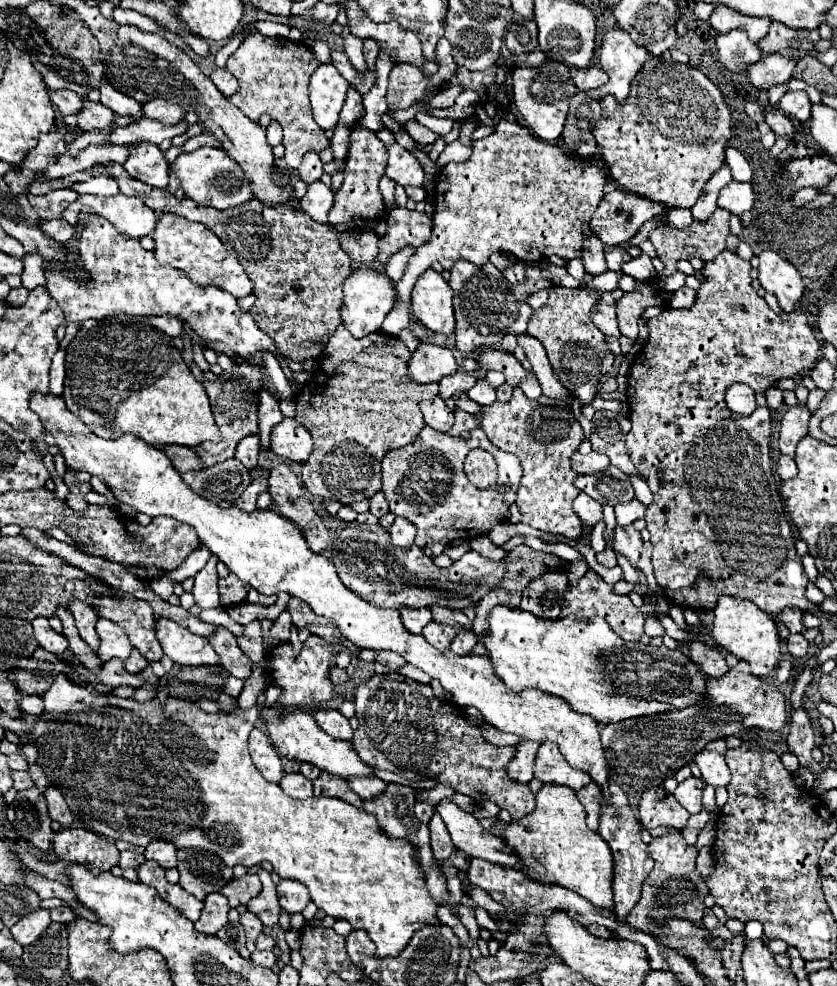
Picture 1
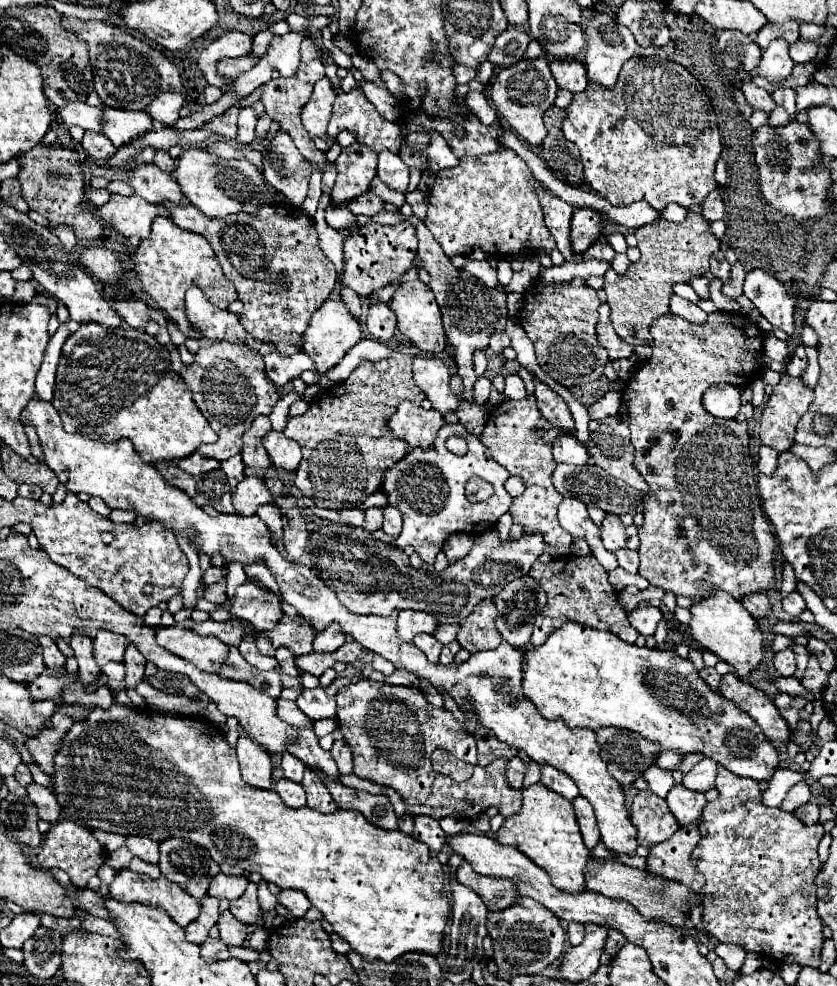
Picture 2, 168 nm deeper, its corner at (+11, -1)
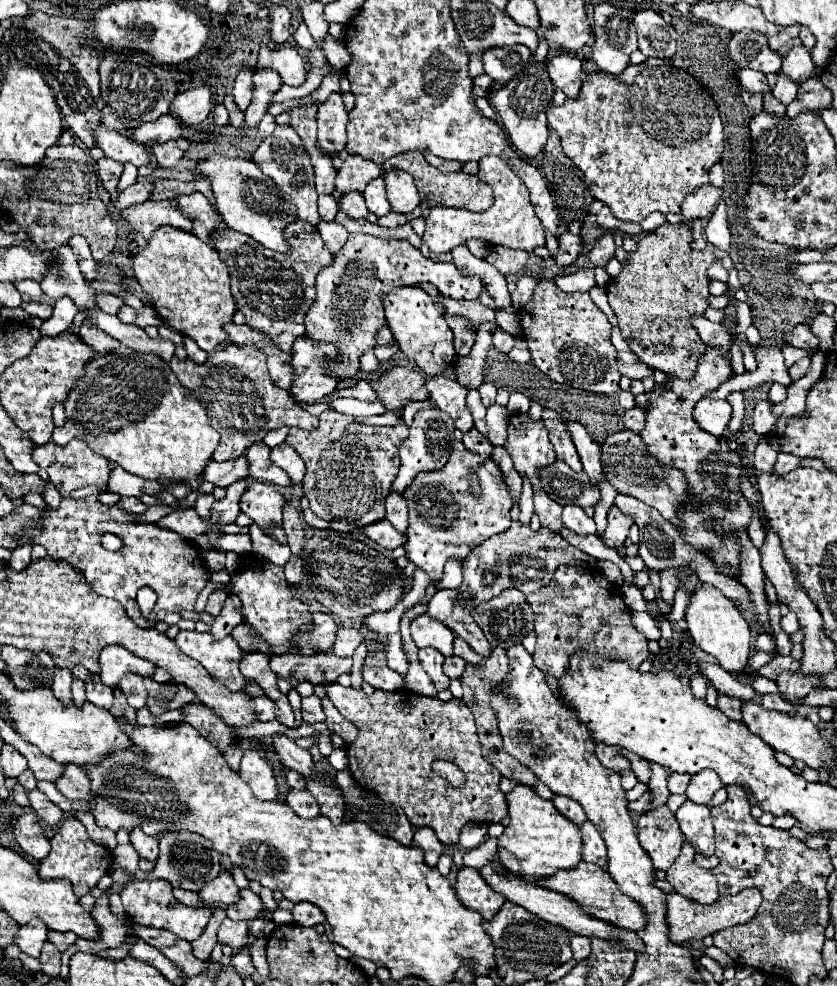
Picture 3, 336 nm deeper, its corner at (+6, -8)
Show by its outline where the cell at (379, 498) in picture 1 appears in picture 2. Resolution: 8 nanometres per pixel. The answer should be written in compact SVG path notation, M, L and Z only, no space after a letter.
M370 507L370 509L366 509L364 511L364 529L366 531L376 531L376 529L380 529L380 525L382 525L382 509L380 507Z

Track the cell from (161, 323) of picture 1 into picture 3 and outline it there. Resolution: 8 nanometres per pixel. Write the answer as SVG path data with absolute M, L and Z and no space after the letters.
M101 292L95 294L95 304L97 304L97 308L101 308L107 314L117 314L117 310L123 306L123 302L121 302L119 296L101 294Z

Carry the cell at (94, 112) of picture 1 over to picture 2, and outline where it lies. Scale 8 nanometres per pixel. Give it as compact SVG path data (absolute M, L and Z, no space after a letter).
M86 131L82 145L90 153L90 157L94 157L94 159L112 157L114 151L116 151L112 141L108 141L108 137L104 133L96 133L96 131Z

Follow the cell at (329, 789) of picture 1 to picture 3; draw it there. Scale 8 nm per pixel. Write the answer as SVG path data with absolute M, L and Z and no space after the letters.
M307 778L307 790L319 802L323 816L327 816L333 824L341 824L343 822L345 806L343 806L341 792L337 792L333 786L329 786L321 778Z

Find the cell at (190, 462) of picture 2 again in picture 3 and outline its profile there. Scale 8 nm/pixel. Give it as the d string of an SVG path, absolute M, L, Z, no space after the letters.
M245 456L227 462L211 460L203 472L203 480L209 480L213 486L221 486L221 488L227 488L237 480L245 480L247 476L249 476L249 464Z

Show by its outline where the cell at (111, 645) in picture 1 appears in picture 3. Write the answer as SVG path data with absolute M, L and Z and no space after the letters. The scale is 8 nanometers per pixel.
M107 646L101 650L101 658L99 658L99 664L101 664L101 682L115 688L121 680L121 676L129 674L129 672L135 672L135 674L141 674L143 678L151 678L155 674L155 666L149 664L147 660L141 660L133 654L129 654L125 648L121 646Z

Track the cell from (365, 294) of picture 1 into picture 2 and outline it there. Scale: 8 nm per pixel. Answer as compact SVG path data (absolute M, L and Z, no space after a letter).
M332 293L328 301L324 301L320 309L312 315L308 333L304 335L304 353L308 353L314 359L316 371L324 373L332 369L360 339L362 339L362 323L348 311L346 303L342 301L342 295Z

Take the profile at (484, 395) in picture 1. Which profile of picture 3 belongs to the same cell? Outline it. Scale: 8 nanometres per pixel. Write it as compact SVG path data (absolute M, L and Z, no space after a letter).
M481 384L479 388L479 394L481 394L481 400L485 406L493 406L495 404L495 394L497 394L497 388L493 384Z

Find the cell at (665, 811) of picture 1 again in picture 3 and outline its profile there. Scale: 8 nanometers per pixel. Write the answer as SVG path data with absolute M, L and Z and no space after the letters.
M667 806L641 814L637 838L657 870L669 870L685 844L685 836L679 830L675 814Z

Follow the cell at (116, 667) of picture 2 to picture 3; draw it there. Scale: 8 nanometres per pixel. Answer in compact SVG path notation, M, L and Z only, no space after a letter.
M115 692L115 702L113 702L113 708L109 710L115 718L125 718L127 722L135 722L135 712L133 708L129 708L129 704L125 704L125 696L121 696L119 692Z

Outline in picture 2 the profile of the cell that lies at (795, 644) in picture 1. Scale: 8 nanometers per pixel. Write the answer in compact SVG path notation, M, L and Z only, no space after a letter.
M788 647L788 649L782 649L774 655L774 667L776 671L782 675L782 677L792 677L794 671L796 671L796 661L794 661L794 651Z

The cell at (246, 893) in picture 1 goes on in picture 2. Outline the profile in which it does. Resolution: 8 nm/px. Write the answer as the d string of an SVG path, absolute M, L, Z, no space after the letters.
M218 873L208 889L208 895L216 897L216 899L226 899L226 901L234 901L238 897L242 897L242 893L246 891L248 879L246 877L232 877L232 875L224 875Z

